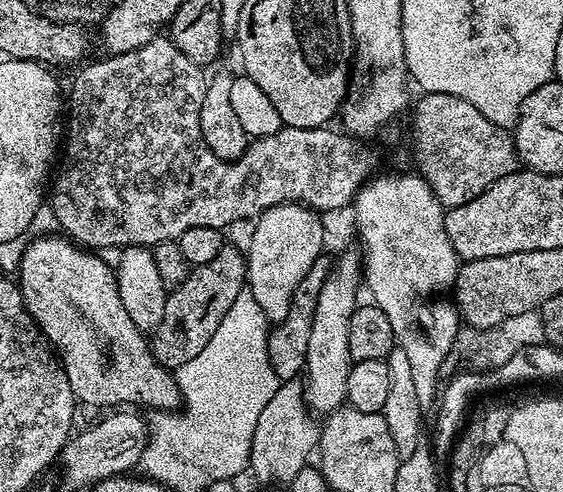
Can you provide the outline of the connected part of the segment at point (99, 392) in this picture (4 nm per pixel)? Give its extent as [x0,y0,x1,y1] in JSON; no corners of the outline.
[18,236,182,412]

